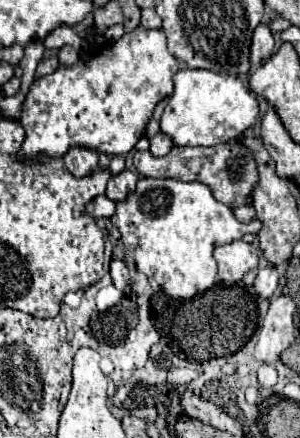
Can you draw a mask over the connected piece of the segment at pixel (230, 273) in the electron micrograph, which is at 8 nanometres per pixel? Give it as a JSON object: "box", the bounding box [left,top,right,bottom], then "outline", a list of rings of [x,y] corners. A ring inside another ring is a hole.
{"box":[214,241,258,286],"outline":[[[232,241],[214,249],[218,261],[218,277],[227,286],[242,281],[244,273],[258,267],[258,249],[246,241]]]}

